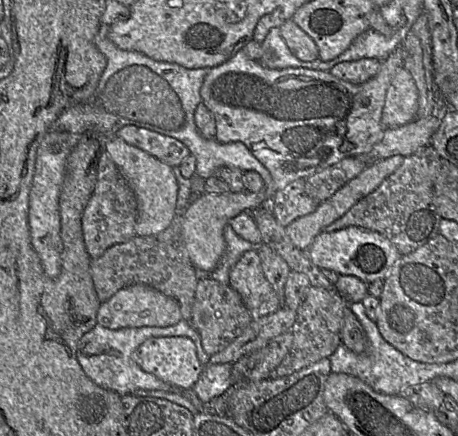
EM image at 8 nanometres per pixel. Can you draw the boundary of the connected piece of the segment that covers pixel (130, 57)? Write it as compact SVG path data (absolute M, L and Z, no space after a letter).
M103 26L95 40L107 60L95 89L85 98L74 98L75 103L64 110L50 130L36 138L39 147L29 194L28 223L32 247L41 260L45 274L50 278L60 274L62 264L59 196L66 161L84 135L105 140L115 136L125 125L146 128L182 142L196 159L196 176L207 179L213 177L218 168L233 166L243 172L258 173L264 182L265 197L273 193L269 171L243 143L220 143L214 138L205 139L197 130L194 114L201 103L201 86L211 68L185 68L175 63L155 61L139 52L120 50L107 38L106 28Z

